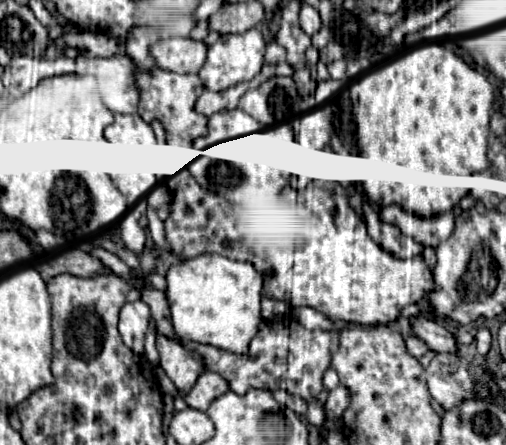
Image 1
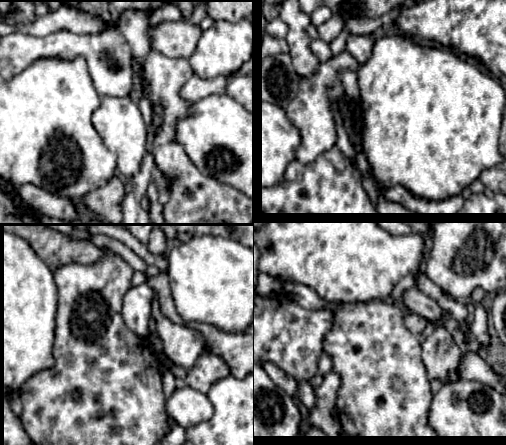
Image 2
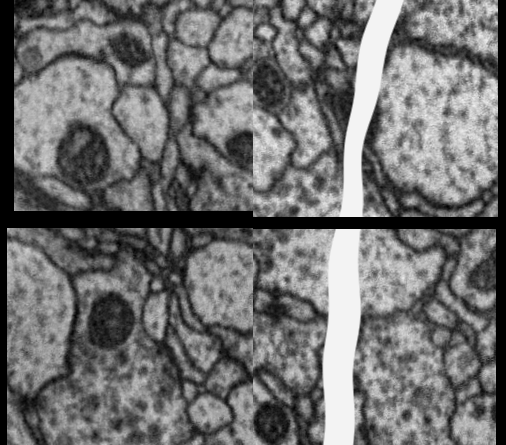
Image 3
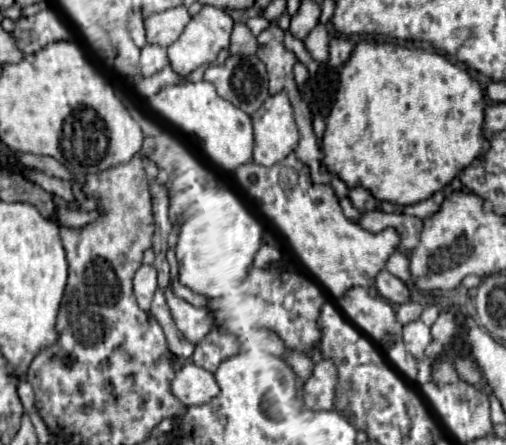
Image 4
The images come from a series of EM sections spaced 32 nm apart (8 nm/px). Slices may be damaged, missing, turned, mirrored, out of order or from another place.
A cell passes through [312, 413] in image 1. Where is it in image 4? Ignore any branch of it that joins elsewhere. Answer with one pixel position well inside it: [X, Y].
[303, 367]

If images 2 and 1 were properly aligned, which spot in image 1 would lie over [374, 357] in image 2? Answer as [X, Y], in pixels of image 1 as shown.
[378, 376]

